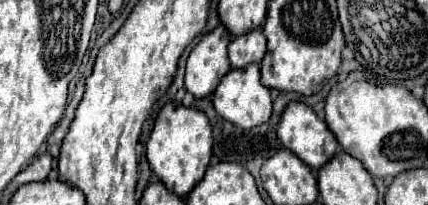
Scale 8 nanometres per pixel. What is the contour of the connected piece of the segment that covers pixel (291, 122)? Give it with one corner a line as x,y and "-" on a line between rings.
290,102
286,106
276,134
284,148
298,154
298,158
314,170
324,166
338,150
338,142
326,122
304,102

